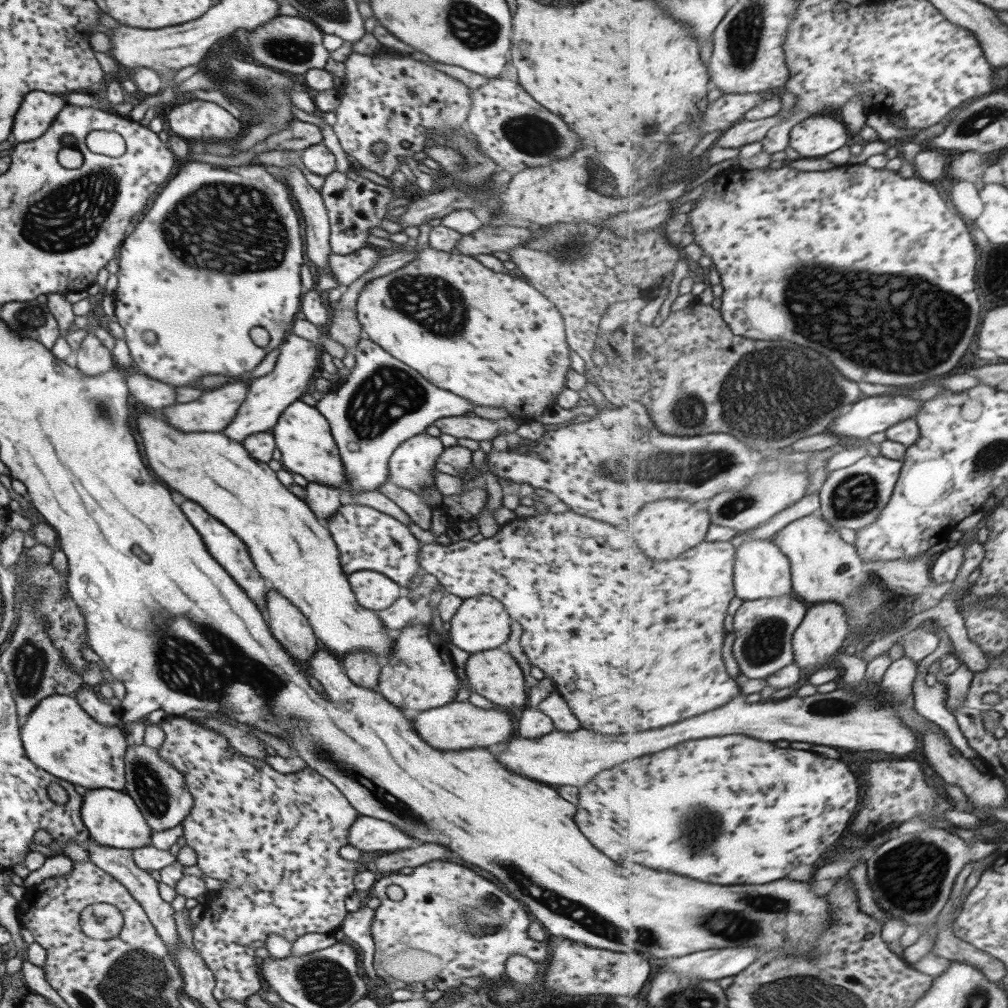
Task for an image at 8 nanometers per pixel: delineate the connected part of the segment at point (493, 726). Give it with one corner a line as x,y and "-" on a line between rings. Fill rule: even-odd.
468,700
463,702
457,702
457,701
451,701
447,704
444,704
440,707
435,707
429,710
424,710
417,713
407,713
407,718
413,723
412,729
415,729
417,734
417,738
421,738
421,742
425,742
425,744
429,744
431,746
431,749
433,750
441,750
441,752
457,752
457,750
467,750
467,749
474,749
477,748
486,748
488,746
491,746
492,744
497,744
500,742
505,742
509,740
509,735
515,733
515,729
513,728
513,722
511,721
511,717
505,713
504,709
496,707
489,707
488,709
484,709
483,707
475,706
474,704
471,704

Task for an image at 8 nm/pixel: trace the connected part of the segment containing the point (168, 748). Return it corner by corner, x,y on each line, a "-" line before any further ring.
165,716
157,725
164,733
163,743
157,749
157,756
161,757
163,762
167,762
169,766
173,766
181,774
181,778
186,782
188,794
193,798
193,807
191,807
189,815
180,822
185,844
195,852
196,866
202,874
205,877
213,878
223,883
221,889
216,890
217,894
214,898
206,897
201,901
205,907
203,907
201,921
192,929
192,944
194,950
203,959
205,966
214,976
215,981
212,990
214,999
217,1001
231,999
244,1004
244,1000
248,996
262,992
264,989
259,969
255,963
255,950
261,948
261,946
264,947
267,934
270,932
277,933
292,943
298,936
306,932
332,935
335,930
337,931
340,928
340,924
344,921
343,918
348,913
343,905
343,900
354,890
353,883
351,883
353,877
361,869
367,868
363,864
357,865
355,861
343,860
337,854
338,848
347,845
346,838
349,827
357,818
358,813
347,803
347,800
336,786
333,786
333,784
308,767
295,773
281,774
269,767
264,761
243,756
233,750
233,747
229,747
225,736
215,733
214,730
203,728
183,716

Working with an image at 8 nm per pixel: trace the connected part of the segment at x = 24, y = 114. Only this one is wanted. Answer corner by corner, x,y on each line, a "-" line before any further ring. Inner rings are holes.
31,91
25,94
17,114
14,114
11,132
17,143
29,142
39,138
66,102
63,96
43,91

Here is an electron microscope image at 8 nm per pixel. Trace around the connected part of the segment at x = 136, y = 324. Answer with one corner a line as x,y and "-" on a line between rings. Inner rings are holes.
189,162
179,167
175,176
165,184
165,188
159,192
151,208
145,212
143,220
133,228
133,232
123,240
119,254
116,254
119,270
117,276
117,288
112,295
114,316
117,325
121,328
119,333
125,341
134,362
134,370
147,375
149,378
161,380
171,386
183,386
193,384
205,374
221,374
237,379
245,372
254,370
256,366
265,366
265,355
284,342
291,333
288,328
294,319
294,314
299,311
300,299
304,292
300,285
299,269
303,265
304,242
299,233
299,220
297,219
295,204
291,202
288,186
269,175
259,163
247,165
225,166
225,170
213,170
210,163
-
251,328
263,328
269,333
269,342
266,346
256,346
249,338
-
145,332
155,334
155,342
149,344
143,340

